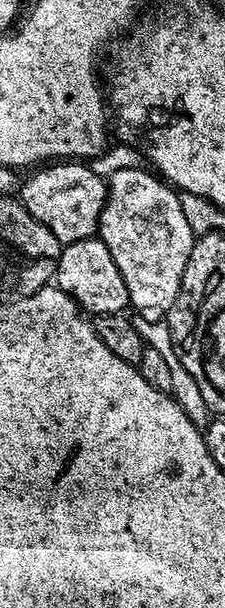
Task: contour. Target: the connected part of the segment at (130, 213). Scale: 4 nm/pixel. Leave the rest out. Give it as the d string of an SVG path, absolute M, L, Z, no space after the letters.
M140 166L117 169L107 179L107 200L97 237L109 249L117 269L121 269L121 277L125 277L133 311L135 307L140 320L158 323L166 320L177 301L181 277L197 237L189 229L189 221L185 221L180 192L158 174L143 170Z

